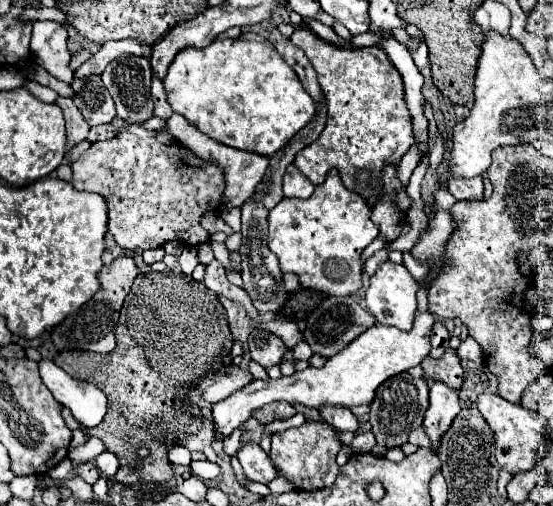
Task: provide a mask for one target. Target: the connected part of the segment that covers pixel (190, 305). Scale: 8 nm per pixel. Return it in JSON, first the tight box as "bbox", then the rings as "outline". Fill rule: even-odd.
{"bbox":[55,271,233,485],"outline":[[[151,271],[139,273],[125,297],[117,323],[117,347],[111,353],[97,355],[89,351],[63,351],[57,353],[55,365],[75,379],[93,383],[107,395],[107,413],[89,435],[99,437],[107,449],[119,457],[121,469],[115,479],[123,485],[165,483],[173,477],[167,449],[175,445],[177,439],[195,433],[201,425],[199,407],[187,401],[187,393],[197,387],[201,379],[213,377],[213,373],[225,373],[223,357],[229,355],[231,347],[233,335],[217,293],[209,291],[189,275]],[[139,359],[149,359],[153,365],[159,363],[159,371],[167,371],[167,383],[163,383],[161,389],[157,385],[151,389],[147,405],[129,391],[129,367],[131,361]],[[139,447],[147,447],[151,455],[143,459],[143,467],[135,469],[133,463],[139,459]]]}

